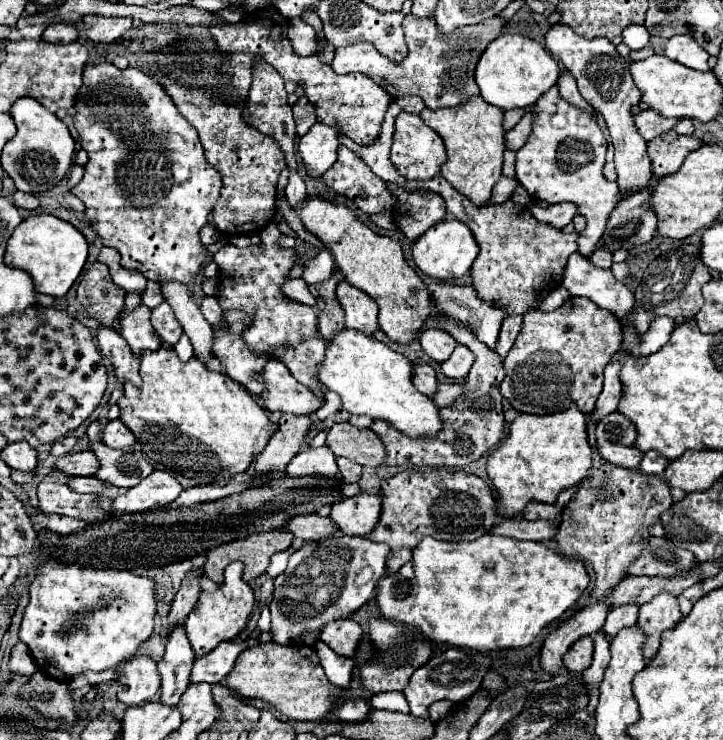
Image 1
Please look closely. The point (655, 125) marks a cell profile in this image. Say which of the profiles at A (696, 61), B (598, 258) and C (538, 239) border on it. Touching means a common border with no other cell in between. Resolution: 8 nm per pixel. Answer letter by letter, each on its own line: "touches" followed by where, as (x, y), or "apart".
A: apart
B: apart
C: apart

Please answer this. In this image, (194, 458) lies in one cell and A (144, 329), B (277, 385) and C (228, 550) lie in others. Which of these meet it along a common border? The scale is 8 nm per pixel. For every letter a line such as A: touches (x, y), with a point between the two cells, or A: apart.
A: touches (151, 350)
B: touches (261, 406)
C: apart

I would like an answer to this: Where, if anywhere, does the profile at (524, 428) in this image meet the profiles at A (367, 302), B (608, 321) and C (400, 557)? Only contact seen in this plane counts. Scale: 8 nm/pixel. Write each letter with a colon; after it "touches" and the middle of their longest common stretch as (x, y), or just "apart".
A: apart
B: touches (556, 412)
C: touches (494, 509)

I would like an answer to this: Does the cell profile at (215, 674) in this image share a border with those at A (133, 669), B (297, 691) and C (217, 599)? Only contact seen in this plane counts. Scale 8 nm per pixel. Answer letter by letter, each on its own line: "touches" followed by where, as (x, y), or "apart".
A: apart
B: touches (236, 658)
C: touches (214, 648)

